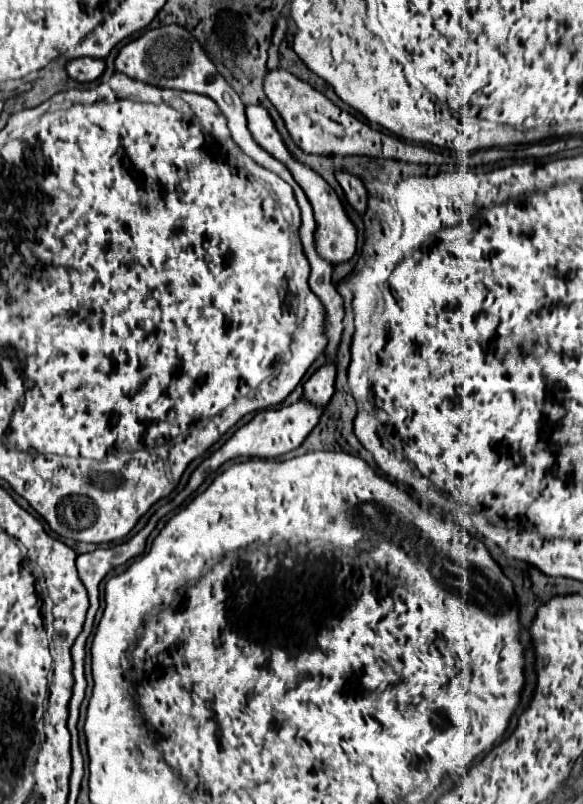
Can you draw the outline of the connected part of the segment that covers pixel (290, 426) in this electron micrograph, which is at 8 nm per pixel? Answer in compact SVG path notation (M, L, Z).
M299 400L299 402L295 402L291 406L285 406L285 408L279 408L279 410L263 410L259 414L255 414L251 422L237 428L233 432L233 436L221 448L211 452L211 456L207 456L199 464L199 468L195 468L195 472L191 474L189 484L187 484L189 496L197 490L197 486L205 480L205 476L209 472L219 470L221 464L225 464L227 460L245 458L245 456L247 458L275 458L275 456L281 456L281 454L297 448L305 440L305 436L315 428L315 424L319 422L319 416L321 416L321 408L313 406L313 404L307 404L305 400Z

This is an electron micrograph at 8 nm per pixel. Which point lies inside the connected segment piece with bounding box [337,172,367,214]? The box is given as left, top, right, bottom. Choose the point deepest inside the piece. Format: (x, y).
(356, 195)

